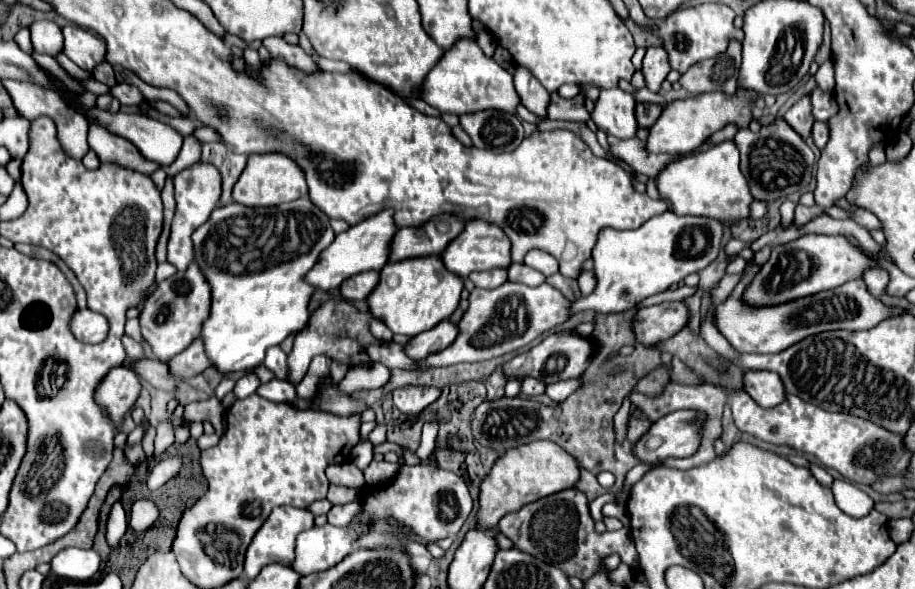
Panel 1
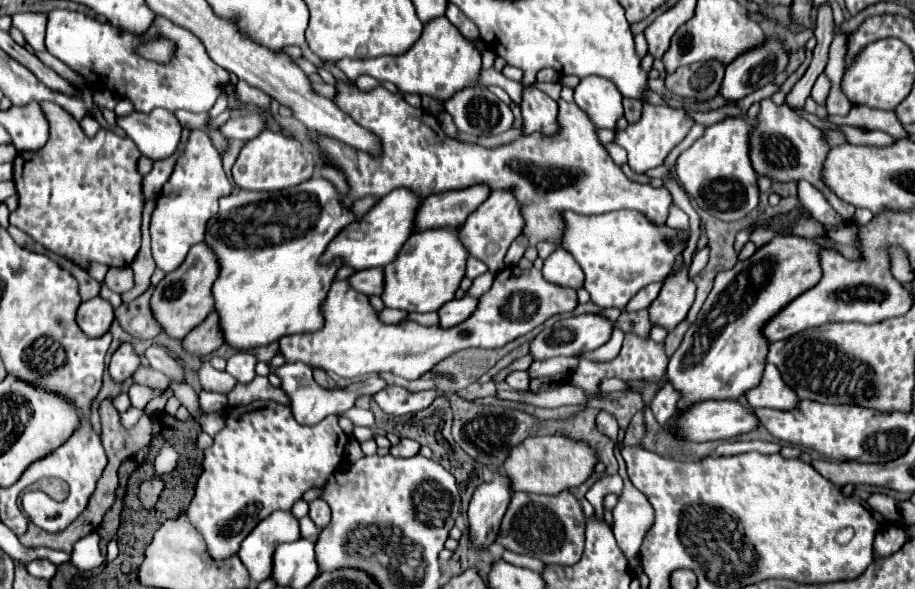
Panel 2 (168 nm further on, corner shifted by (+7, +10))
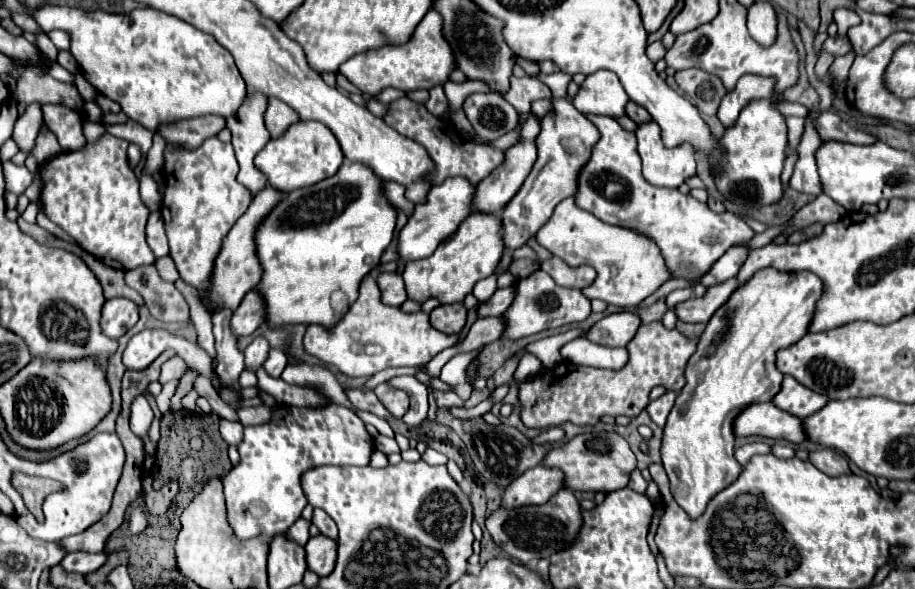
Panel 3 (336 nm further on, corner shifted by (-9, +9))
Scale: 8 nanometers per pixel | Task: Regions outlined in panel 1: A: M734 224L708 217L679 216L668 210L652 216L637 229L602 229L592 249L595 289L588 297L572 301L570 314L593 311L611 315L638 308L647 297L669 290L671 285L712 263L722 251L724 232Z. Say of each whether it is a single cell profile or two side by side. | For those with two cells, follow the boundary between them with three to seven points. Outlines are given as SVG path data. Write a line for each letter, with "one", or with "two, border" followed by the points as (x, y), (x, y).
A: one

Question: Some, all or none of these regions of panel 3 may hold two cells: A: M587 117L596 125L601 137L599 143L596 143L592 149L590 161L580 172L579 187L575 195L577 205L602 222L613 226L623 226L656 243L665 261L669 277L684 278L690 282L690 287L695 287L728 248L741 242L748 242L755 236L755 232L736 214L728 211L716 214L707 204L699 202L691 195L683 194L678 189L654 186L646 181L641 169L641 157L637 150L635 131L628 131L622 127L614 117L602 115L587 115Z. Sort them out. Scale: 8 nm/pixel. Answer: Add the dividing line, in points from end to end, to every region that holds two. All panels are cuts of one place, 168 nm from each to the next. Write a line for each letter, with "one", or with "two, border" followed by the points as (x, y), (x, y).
A: one

